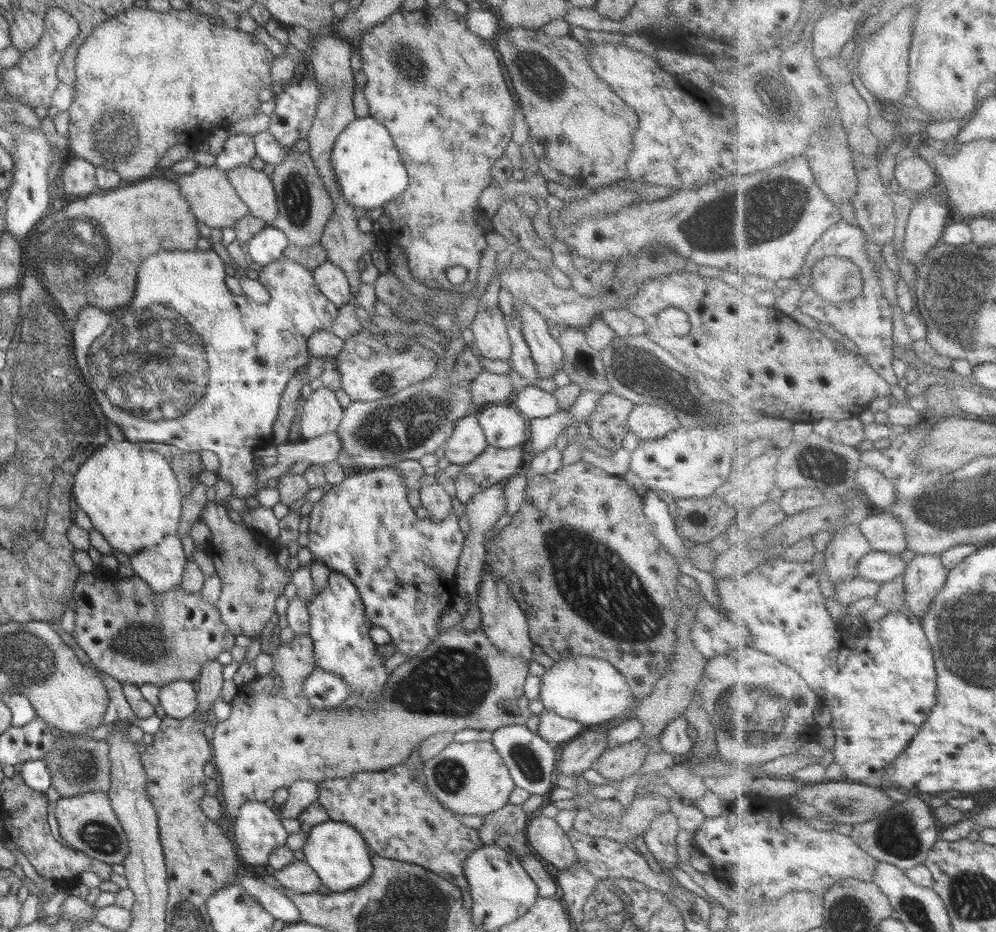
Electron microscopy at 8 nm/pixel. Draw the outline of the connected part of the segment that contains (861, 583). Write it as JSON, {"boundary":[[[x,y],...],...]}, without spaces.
{"boundary":[[[868,578],[848,579],[842,581],[837,586],[836,594],[828,599],[828,610],[836,622],[841,623],[844,620],[844,610],[850,609],[850,606],[862,598],[878,597],[883,583],[868,580]]]}

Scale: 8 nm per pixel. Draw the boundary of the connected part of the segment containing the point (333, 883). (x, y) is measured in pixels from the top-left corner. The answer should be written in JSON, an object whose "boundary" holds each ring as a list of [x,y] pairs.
{"boundary":[[[332,819],[315,824],[307,832],[306,843],[302,847],[306,864],[310,865],[322,884],[332,893],[344,892],[364,884],[373,873],[368,843],[351,824]]]}

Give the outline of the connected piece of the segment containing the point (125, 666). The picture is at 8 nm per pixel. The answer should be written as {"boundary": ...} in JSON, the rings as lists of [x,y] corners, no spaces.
{"boundary":[[[82,573],[82,576],[78,578],[76,584],[74,584],[74,613],[76,613],[76,619],[74,624],[74,631],[71,633],[76,644],[88,655],[91,661],[91,666],[96,670],[102,670],[106,674],[110,674],[112,678],[115,678],[120,683],[132,683],[135,685],[141,684],[155,684],[156,686],[164,686],[169,682],[175,680],[187,680],[193,681],[199,676],[202,665],[206,662],[216,661],[219,654],[223,652],[230,652],[235,646],[235,635],[228,631],[226,625],[221,620],[221,615],[216,609],[216,606],[209,604],[203,599],[200,592],[195,594],[186,594],[184,589],[180,586],[174,587],[172,591],[164,593],[154,593],[148,584],[141,580],[137,575],[132,575],[130,578],[118,578],[118,579],[100,579],[92,575],[92,573]]]}

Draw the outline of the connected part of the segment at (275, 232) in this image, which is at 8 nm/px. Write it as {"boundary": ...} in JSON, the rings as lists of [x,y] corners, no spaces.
{"boundary":[[[264,227],[244,247],[246,255],[261,267],[282,259],[289,246],[288,238],[279,228]]]}

